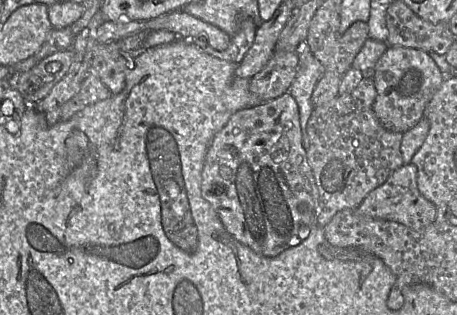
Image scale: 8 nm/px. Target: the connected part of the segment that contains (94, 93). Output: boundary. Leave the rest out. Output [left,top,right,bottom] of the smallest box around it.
[61,73,112,120]

